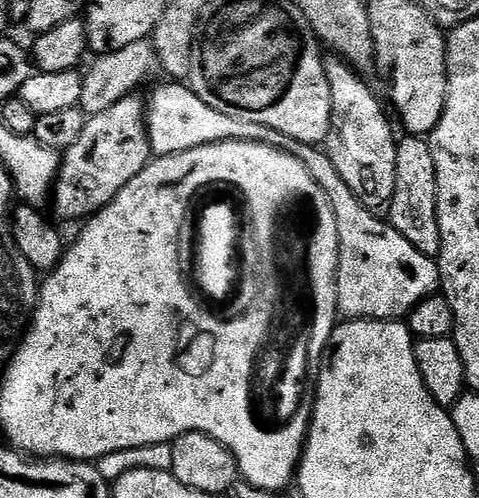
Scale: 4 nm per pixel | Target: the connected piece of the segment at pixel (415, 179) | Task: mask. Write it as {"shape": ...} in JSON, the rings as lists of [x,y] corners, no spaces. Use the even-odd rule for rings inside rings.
{"shape":[[[405,136],[397,143],[395,156],[395,196],[387,207],[388,221],[419,252],[436,259],[441,252],[439,220],[437,219],[437,169],[435,156],[425,136]]]}

